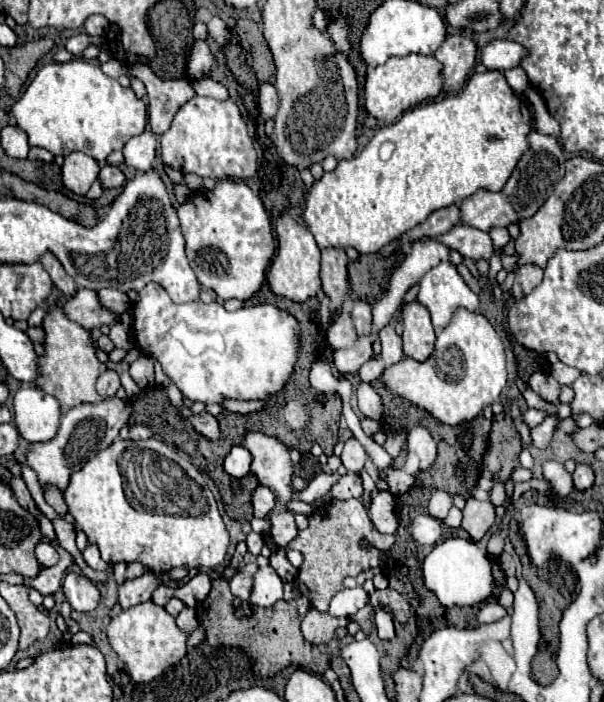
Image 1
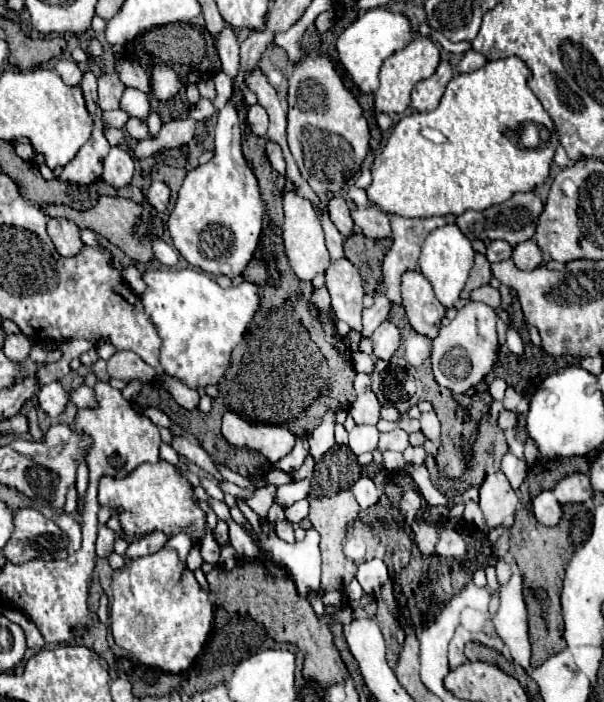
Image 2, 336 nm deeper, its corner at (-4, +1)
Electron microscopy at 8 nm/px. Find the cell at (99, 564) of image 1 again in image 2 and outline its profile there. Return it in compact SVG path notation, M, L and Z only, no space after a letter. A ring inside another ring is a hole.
M101 526L97 536L97 556L109 558L109 554L113 552L113 542L115 542L115 532L109 530L107 526Z

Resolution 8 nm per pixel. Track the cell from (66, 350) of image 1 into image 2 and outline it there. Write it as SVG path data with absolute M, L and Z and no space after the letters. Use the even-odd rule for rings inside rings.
M49 218L47 220L47 234L51 236L55 250L61 256L75 256L85 246L81 242L81 230L67 218Z

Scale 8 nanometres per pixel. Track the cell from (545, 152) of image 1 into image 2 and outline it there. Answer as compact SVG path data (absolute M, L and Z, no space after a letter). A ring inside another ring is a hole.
M523 192L523 194L513 194L507 202L495 204L483 212L467 210L455 218L455 224L459 226L459 230L463 230L463 234L471 242L473 240L507 240L511 246L517 246L519 242L533 238L541 212L543 212L543 200L535 192Z

